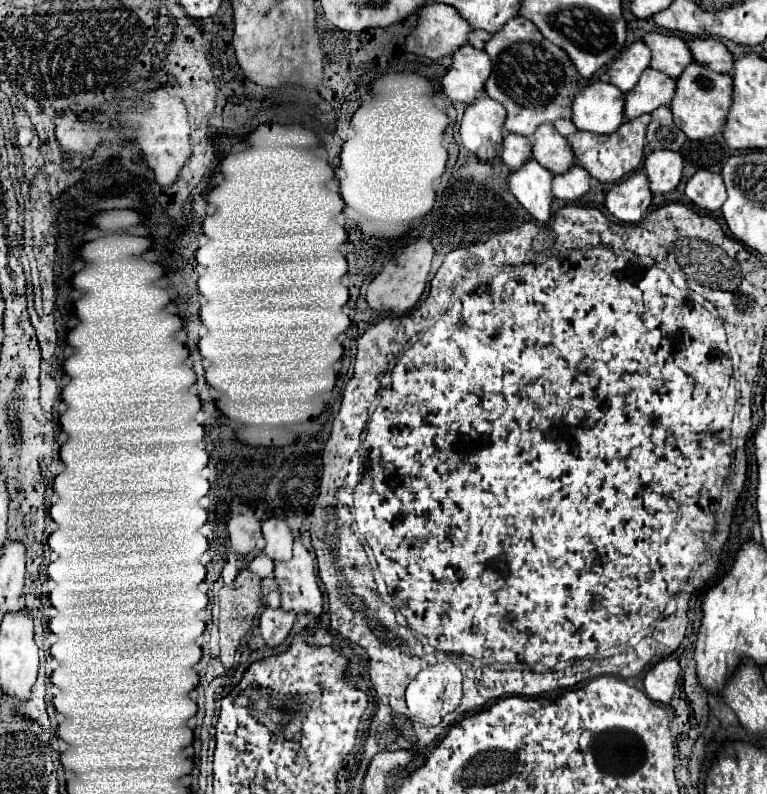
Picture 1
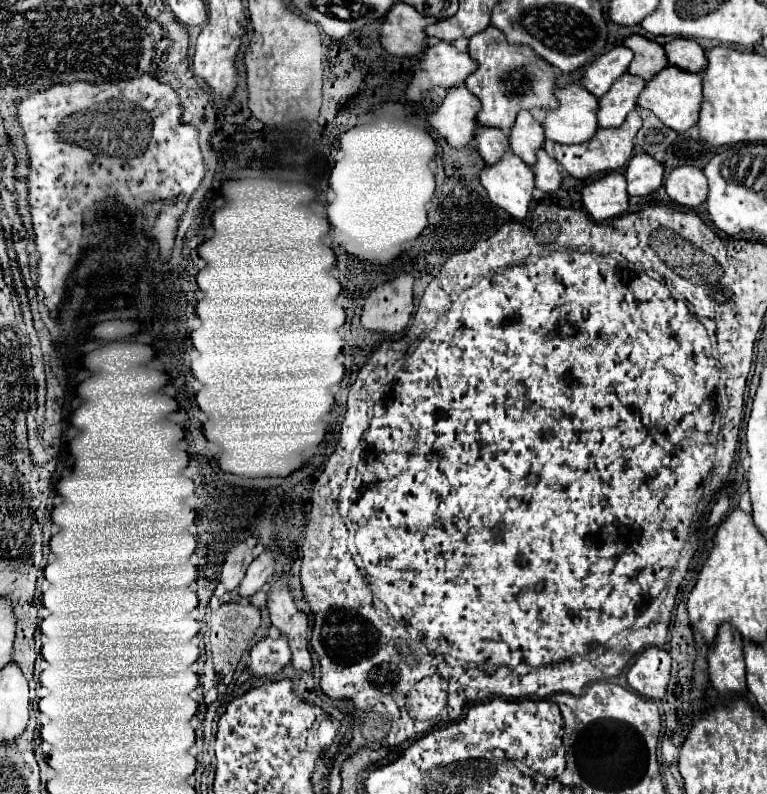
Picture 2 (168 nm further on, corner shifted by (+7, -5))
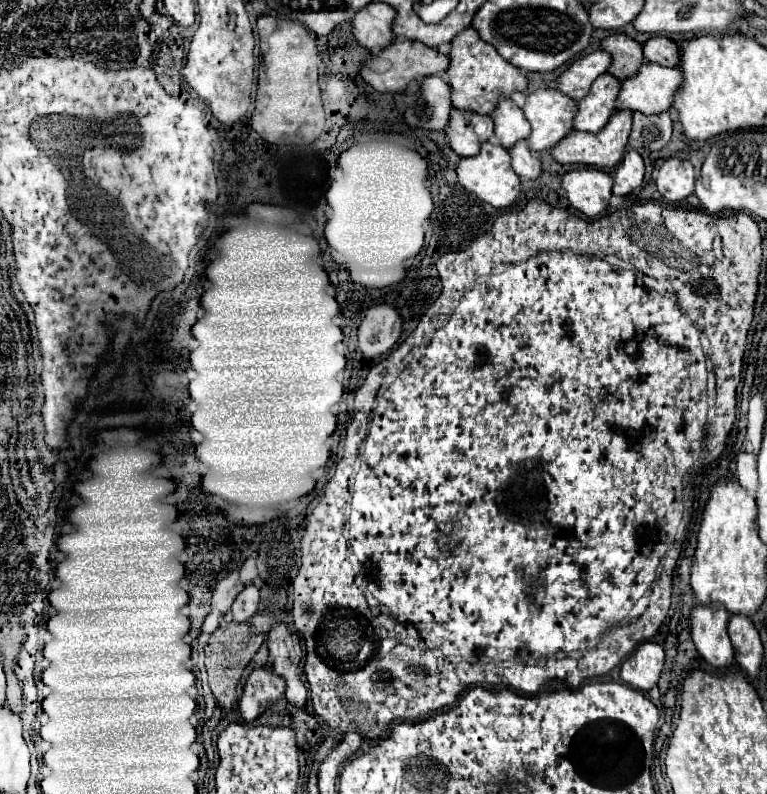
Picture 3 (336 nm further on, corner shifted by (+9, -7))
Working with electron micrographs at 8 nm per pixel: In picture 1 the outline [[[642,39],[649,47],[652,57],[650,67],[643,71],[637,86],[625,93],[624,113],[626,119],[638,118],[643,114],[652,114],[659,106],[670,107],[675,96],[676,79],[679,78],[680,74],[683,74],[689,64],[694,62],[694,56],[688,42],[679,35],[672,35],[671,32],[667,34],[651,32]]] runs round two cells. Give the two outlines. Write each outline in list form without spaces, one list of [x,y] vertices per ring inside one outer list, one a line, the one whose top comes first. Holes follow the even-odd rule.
[[[651,32],[642,39],[652,54],[650,68],[668,74],[671,78],[679,78],[685,68],[694,62],[688,42],[679,35]]]
[[[647,68],[641,74],[637,86],[625,93],[624,113],[626,119],[652,114],[659,106],[670,107],[675,90],[675,78],[653,68]]]

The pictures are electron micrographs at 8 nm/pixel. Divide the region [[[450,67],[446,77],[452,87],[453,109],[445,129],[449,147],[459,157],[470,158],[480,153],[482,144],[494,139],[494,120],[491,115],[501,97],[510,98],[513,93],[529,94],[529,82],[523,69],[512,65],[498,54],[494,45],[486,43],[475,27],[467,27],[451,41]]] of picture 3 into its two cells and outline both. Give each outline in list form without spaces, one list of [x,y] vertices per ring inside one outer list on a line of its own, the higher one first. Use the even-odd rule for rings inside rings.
[[[467,27],[451,41],[450,67],[446,77],[452,87],[453,108],[463,112],[491,116],[501,97],[510,98],[513,93],[529,94],[529,82],[523,69],[512,65],[498,54],[494,45],[486,43],[475,27]]]
[[[453,108],[444,134],[449,147],[459,157],[475,157],[480,153],[482,144],[494,139],[494,120],[491,116]]]

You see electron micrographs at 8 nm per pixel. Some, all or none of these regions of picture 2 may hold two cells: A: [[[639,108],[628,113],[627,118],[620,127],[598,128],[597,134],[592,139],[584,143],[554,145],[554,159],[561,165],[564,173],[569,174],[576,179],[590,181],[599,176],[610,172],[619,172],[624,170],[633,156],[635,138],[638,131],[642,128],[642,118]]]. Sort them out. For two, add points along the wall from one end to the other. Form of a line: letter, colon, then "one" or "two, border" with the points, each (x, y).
A: one

